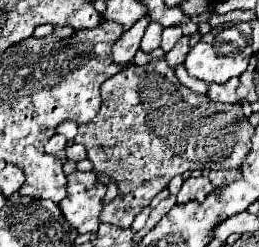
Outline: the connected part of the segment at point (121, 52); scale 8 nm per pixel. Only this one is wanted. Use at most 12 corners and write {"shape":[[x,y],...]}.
{"shape":[[143,17],[113,45],[113,63],[133,61],[149,17]]}

